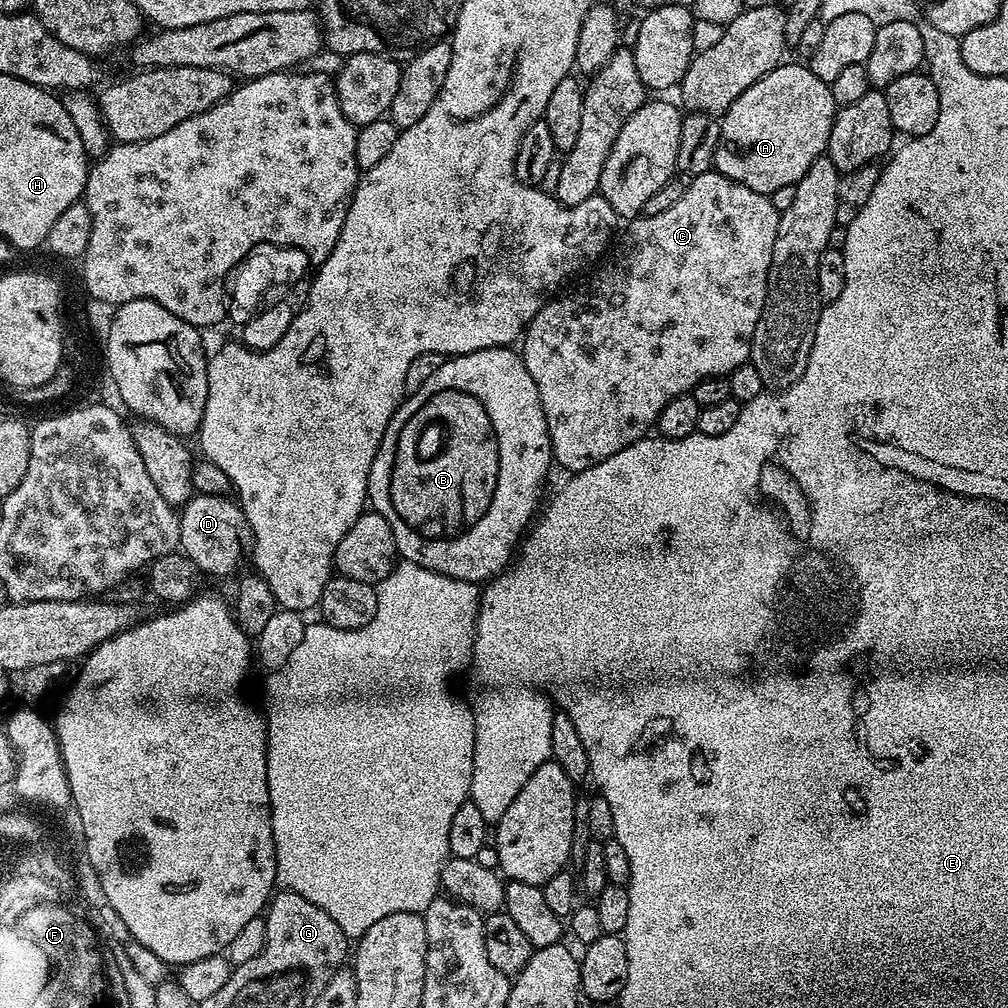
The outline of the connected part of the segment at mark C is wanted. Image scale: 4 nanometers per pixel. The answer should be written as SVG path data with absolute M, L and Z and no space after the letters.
M713 170L701 176L691 177L686 194L682 194L680 201L670 206L670 210L653 216L641 214L627 221L628 229L619 233L621 236L620 241L619 236L615 241L616 249L614 244L611 251L603 257L604 265L589 278L588 284L566 293L565 296L557 295L549 299L548 303L538 310L538 314L534 314L534 318L522 333L522 355L526 370L530 370L530 378L534 378L534 386L538 386L538 398L542 402L542 414L546 418L552 443L553 461L557 465L561 464L566 470L565 473L587 472L590 466L607 460L612 454L618 454L618 450L626 450L626 446L645 439L668 400L691 393L693 388L704 380L727 377L728 373L738 366L749 363L749 357L740 356L740 336L754 338L754 330L758 326L758 318L766 302L768 272L772 268L772 251L774 238L778 234L780 214L771 204L769 197L750 190L750 186L742 186L726 178L720 172Z

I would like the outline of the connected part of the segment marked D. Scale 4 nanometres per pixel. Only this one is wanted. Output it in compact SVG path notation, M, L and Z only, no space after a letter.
M193 495L179 513L179 551L198 566L205 577L228 576L246 560L246 545L251 541L252 531L235 499L225 496Z

